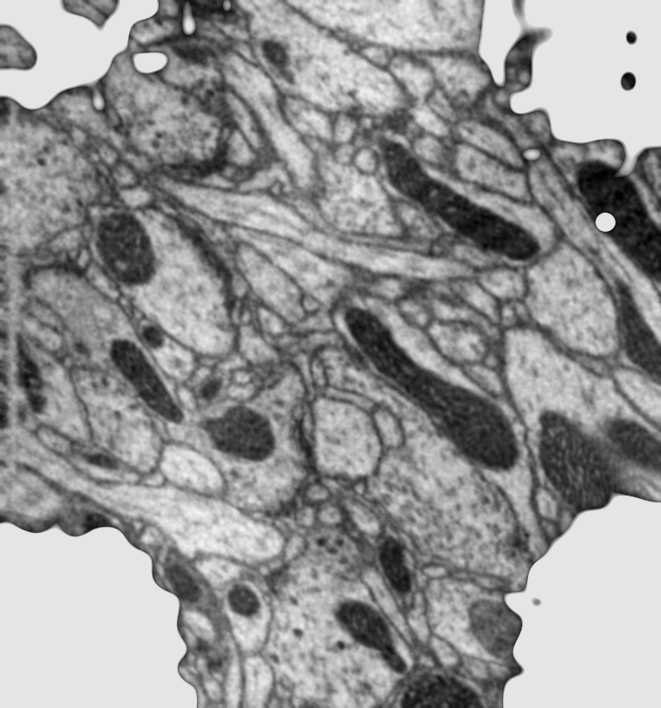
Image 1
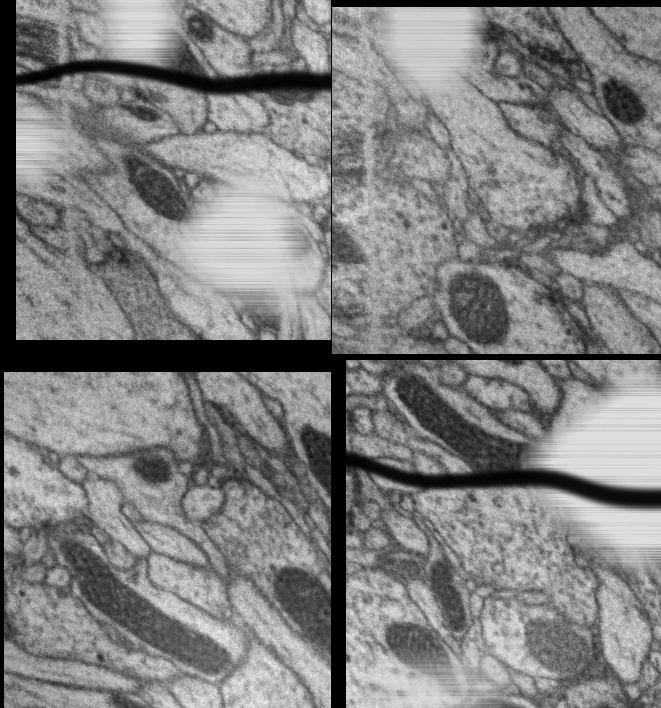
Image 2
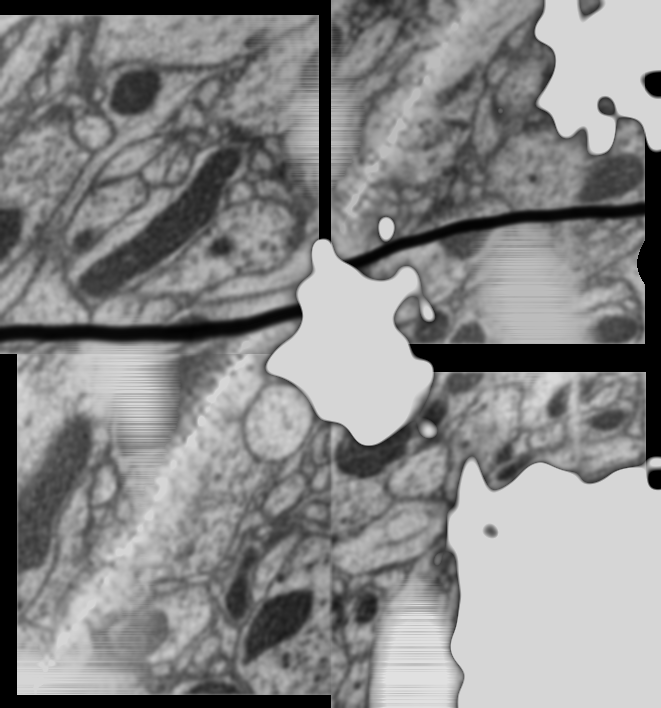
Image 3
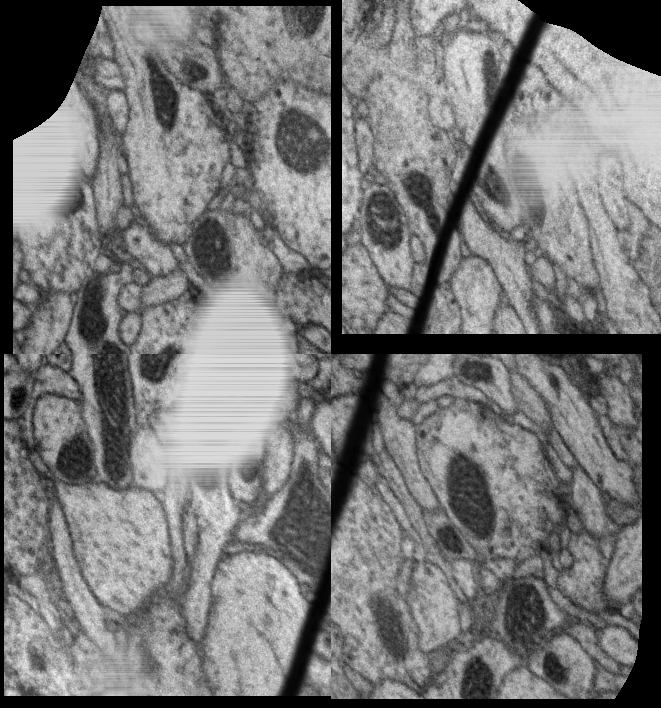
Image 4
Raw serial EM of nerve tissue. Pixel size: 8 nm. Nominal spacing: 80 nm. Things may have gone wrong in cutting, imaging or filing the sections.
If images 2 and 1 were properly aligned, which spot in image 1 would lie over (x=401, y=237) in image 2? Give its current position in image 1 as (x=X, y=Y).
(x=43, y=171)

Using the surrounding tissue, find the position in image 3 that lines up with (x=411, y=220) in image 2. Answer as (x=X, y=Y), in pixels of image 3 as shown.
(x=526, y=166)

